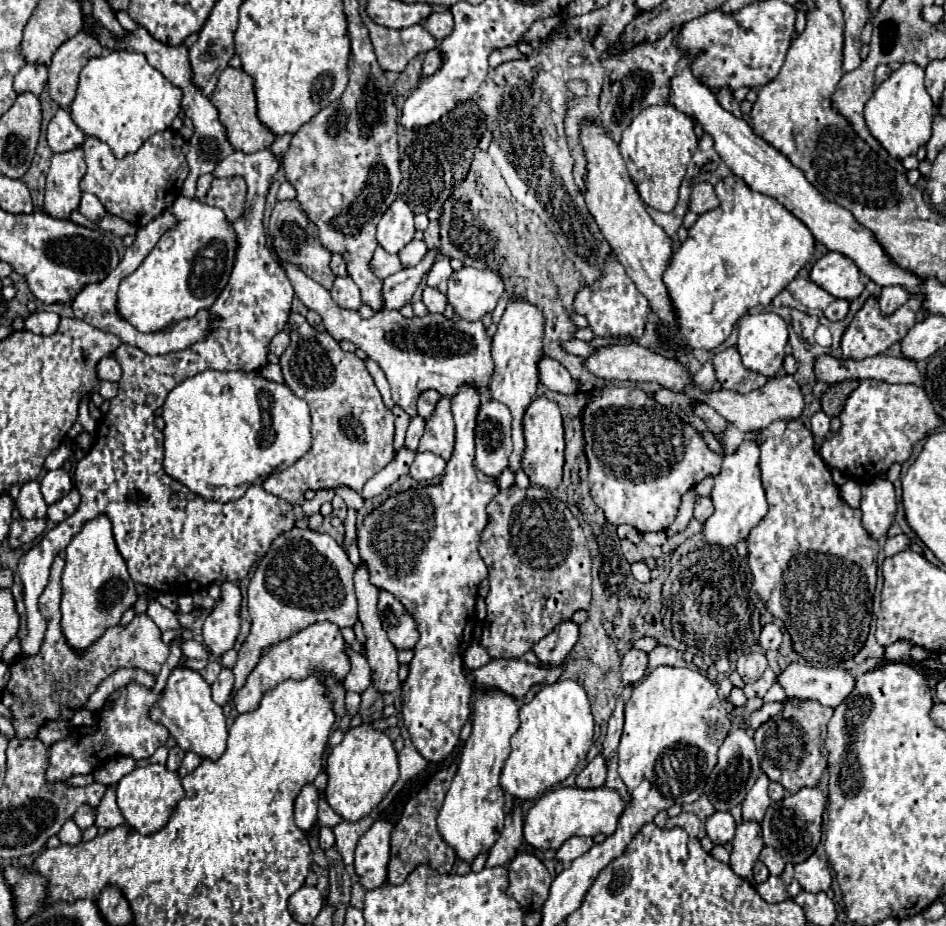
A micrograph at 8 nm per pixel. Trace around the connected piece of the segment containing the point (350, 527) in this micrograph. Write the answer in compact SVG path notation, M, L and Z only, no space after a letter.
M348 510L348 516L346 516L346 540L344 540L344 546L348 546L354 538L356 538L356 512L354 510Z

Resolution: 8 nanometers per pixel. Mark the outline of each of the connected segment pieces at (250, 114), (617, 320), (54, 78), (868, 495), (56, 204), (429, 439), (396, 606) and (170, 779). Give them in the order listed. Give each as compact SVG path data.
M226 68L220 78L218 84L210 96L210 102L214 104L214 108L218 110L218 118L224 126L224 132L228 136L228 142L232 144L234 150L242 150L242 152L258 152L268 148L276 136L258 120L256 116L256 96L254 96L254 80L252 76L248 76L244 70L240 68Z
M616 258L608 260L602 278L582 286L582 290L576 294L574 306L578 314L584 314L588 318L588 324L596 336L632 336L634 340L642 336L646 316L650 312L648 300L644 298L644 294L638 292L634 282L626 276L624 266Z
M78 32L74 38L66 40L58 50L56 54L52 56L52 64L48 68L48 88L50 88L50 96L54 102L60 104L60 108L68 110L74 96L76 96L76 86L78 86L78 74L80 70L86 66L86 62L90 58L96 58L102 54L102 44L88 32Z
M876 478L862 486L862 520L864 528L870 532L874 540L880 540L894 522L896 514L896 494L894 484Z
M82 148L54 154L46 174L44 212L54 218L68 218L80 204L80 180L86 174Z
M442 398L432 418L426 420L426 432L420 438L416 452L432 452L446 462L454 450L454 420L450 410L450 398Z
M380 590L378 614L388 634L388 640L396 646L396 650L408 650L416 646L416 640L420 636L418 624L414 616L390 592Z
M148 764L144 768L134 768L118 782L118 808L128 826L138 830L140 834L156 834L164 824L168 824L176 804L184 798L184 788L180 784L178 772L170 772L162 764Z

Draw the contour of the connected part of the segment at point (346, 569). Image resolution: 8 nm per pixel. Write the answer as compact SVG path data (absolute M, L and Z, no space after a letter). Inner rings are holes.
M296 526L280 534L260 560L248 584L248 612L254 624L238 650L238 662L232 668L236 678L234 692L244 686L248 674L260 660L260 652L270 644L286 640L314 622L328 620L340 628L354 626L358 620L358 604L352 574L354 566L348 560L346 550L332 536Z

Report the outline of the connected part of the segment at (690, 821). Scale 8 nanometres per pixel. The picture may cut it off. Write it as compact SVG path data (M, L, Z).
M682 812L682 814L676 816L676 818L668 818L666 828L670 830L670 828L676 828L676 826L684 828L684 830L686 830L690 836L694 836L694 838L704 838L704 836L706 836L704 822L702 822L698 816L688 814L688 812Z

